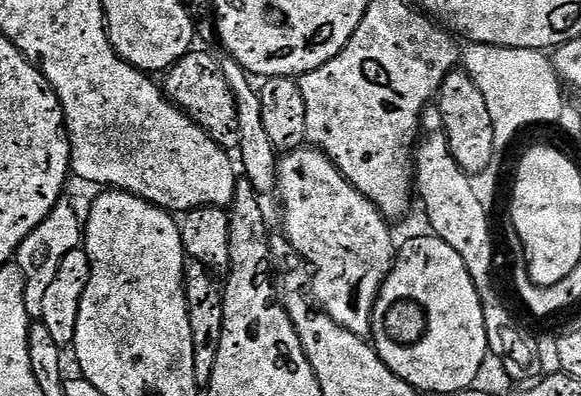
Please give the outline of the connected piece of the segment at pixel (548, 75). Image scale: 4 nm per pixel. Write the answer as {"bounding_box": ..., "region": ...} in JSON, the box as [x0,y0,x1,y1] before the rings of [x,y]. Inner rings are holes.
{"bounding_box":[463,42,565,152],"region":[[[475,42],[464,47],[463,68],[471,80],[475,80],[475,88],[483,92],[483,100],[487,100],[487,112],[491,112],[495,132],[494,151],[501,152],[504,146],[511,145],[513,137],[524,126],[557,122],[565,114],[563,82],[557,77],[557,69],[548,53]]]}

